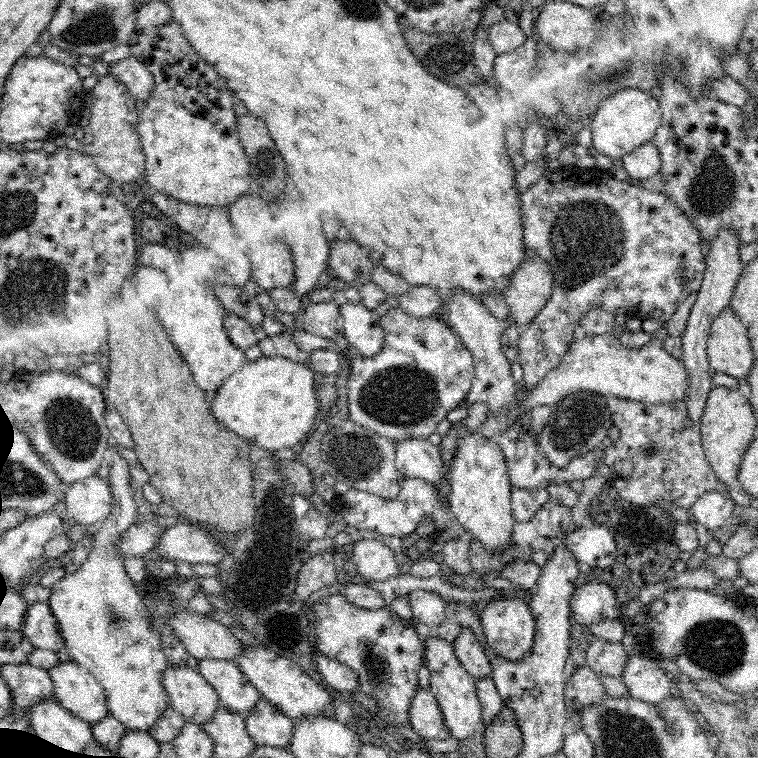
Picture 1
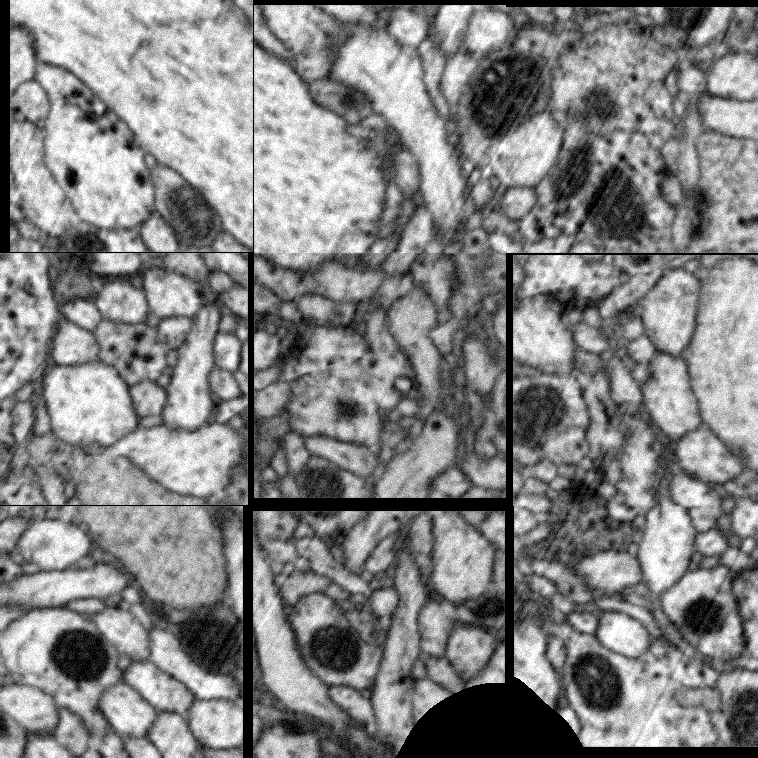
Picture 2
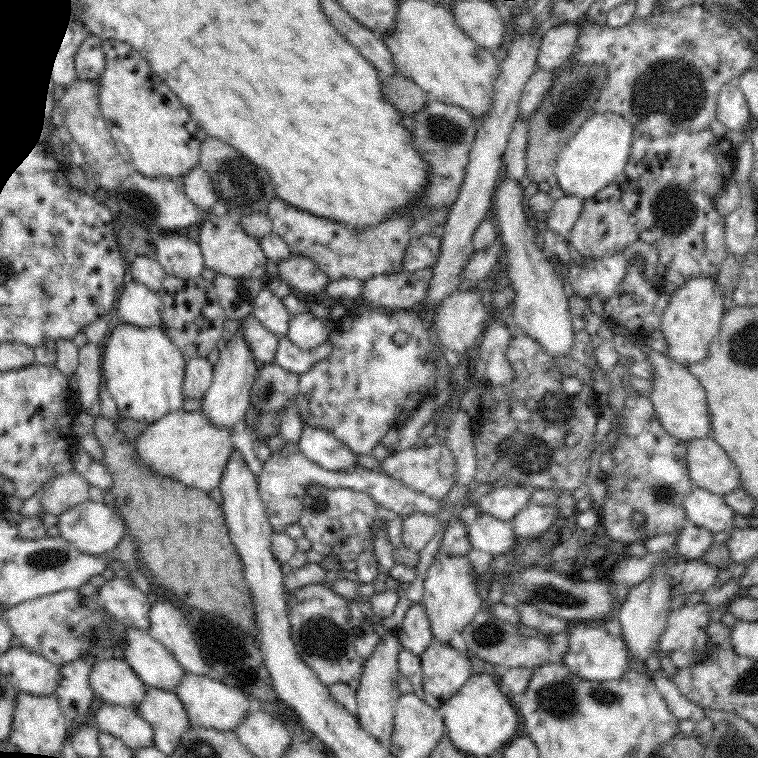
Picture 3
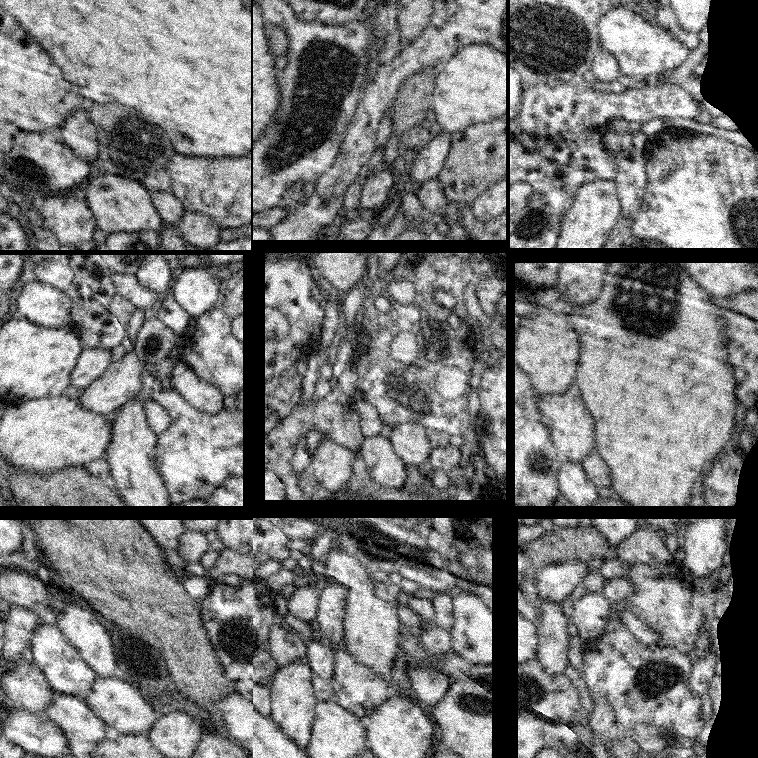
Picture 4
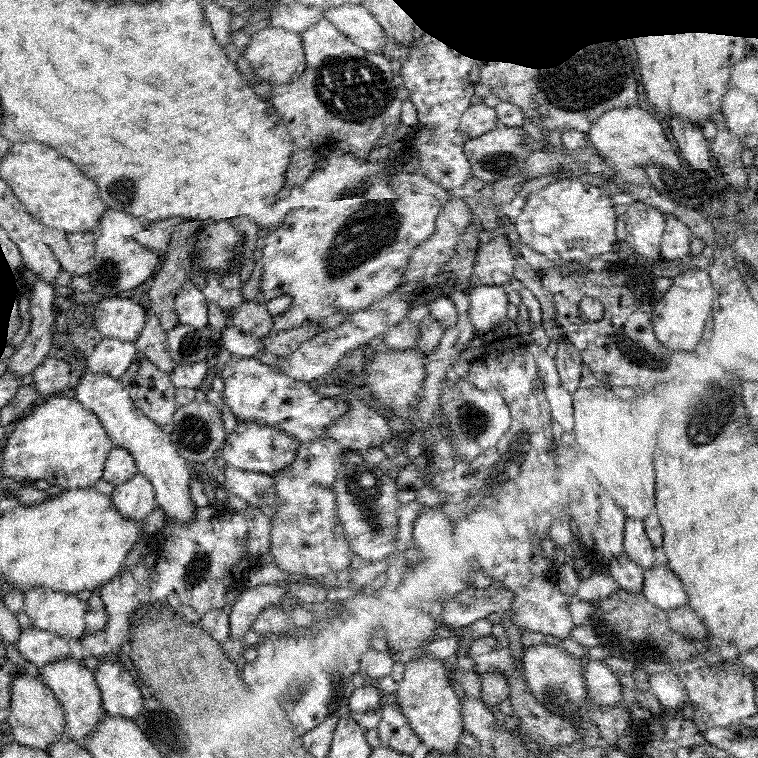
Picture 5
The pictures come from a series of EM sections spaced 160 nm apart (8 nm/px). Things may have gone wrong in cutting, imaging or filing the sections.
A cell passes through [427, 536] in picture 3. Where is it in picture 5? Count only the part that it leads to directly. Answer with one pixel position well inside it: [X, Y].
[368, 509]

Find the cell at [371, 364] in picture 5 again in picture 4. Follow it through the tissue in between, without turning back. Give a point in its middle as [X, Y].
[344, 266]

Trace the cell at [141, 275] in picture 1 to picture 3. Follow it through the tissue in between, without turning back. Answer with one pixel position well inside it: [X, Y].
[137, 305]

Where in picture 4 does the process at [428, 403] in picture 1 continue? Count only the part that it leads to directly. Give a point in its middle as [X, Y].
[207, 346]

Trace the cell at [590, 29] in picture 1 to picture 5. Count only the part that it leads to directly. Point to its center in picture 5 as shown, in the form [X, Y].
[480, 119]

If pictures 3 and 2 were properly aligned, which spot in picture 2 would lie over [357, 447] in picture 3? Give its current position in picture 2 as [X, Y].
[353, 438]

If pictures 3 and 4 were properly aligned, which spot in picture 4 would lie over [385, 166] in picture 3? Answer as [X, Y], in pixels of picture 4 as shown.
[278, 109]

